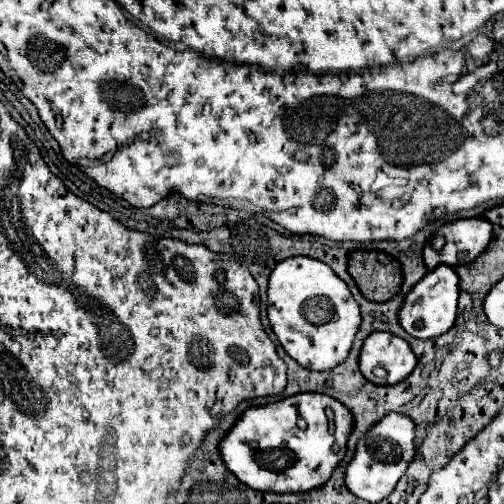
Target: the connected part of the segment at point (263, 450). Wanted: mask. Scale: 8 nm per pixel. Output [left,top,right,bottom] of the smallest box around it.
[218,394,352,492]

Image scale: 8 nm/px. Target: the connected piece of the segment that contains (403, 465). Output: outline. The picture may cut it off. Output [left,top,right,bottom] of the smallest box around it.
[344,412,416,502]

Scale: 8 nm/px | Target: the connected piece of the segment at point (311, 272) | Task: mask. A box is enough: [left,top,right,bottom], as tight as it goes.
[268,256,360,370]

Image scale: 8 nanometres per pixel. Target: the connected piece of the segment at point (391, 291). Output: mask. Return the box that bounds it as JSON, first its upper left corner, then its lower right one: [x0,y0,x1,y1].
[348,250,402,302]

